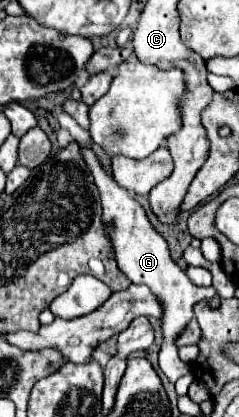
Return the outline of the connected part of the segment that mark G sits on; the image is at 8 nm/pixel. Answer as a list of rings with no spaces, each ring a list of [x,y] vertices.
[[[81,149],[89,169],[93,171],[95,183],[101,191],[101,203],[103,203],[103,221],[105,223],[113,223],[113,231],[111,231],[111,241],[113,241],[113,249],[115,249],[115,259],[119,269],[127,275],[127,279],[135,285],[147,285],[151,289],[151,293],[159,299],[161,309],[163,309],[163,317],[161,317],[161,329],[163,329],[163,345],[159,349],[159,367],[161,371],[167,375],[169,381],[177,381],[183,375],[193,373],[193,367],[185,361],[179,359],[179,349],[177,349],[177,337],[181,337],[185,325],[191,321],[193,317],[193,305],[203,301],[203,299],[211,299],[215,297],[215,289],[213,287],[199,287],[195,283],[189,281],[189,277],[185,275],[183,269],[179,269],[179,265],[171,259],[167,241],[155,231],[155,227],[149,223],[149,217],[145,213],[145,209],[127,193],[127,189],[121,189],[113,177],[109,177],[95,153],[91,149]]]

